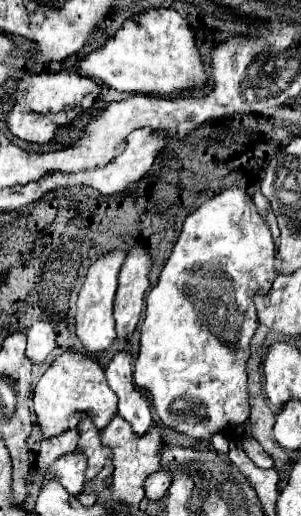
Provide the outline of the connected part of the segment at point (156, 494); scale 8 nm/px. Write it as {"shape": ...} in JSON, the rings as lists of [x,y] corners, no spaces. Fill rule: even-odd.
{"shape":[[[161,468],[161,470],[153,472],[151,476],[147,476],[147,480],[145,480],[145,496],[149,500],[163,498],[167,488],[171,486],[171,478],[173,478],[173,474],[169,470],[165,470],[165,468]]]}

